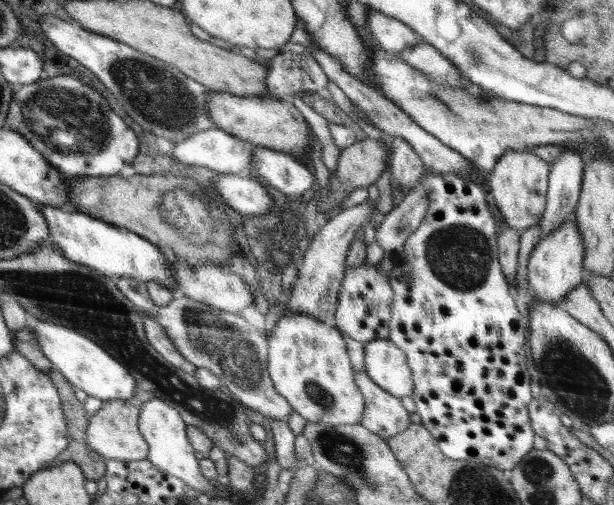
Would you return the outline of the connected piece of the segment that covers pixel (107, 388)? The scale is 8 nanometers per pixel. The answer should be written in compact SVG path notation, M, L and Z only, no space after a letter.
M31 318L27 327L31 328L42 352L52 363L78 389L82 389L91 397L99 400L130 399L137 391L137 379L119 359L115 358L104 348L99 347L88 336L74 328L63 324L53 323L51 320Z

